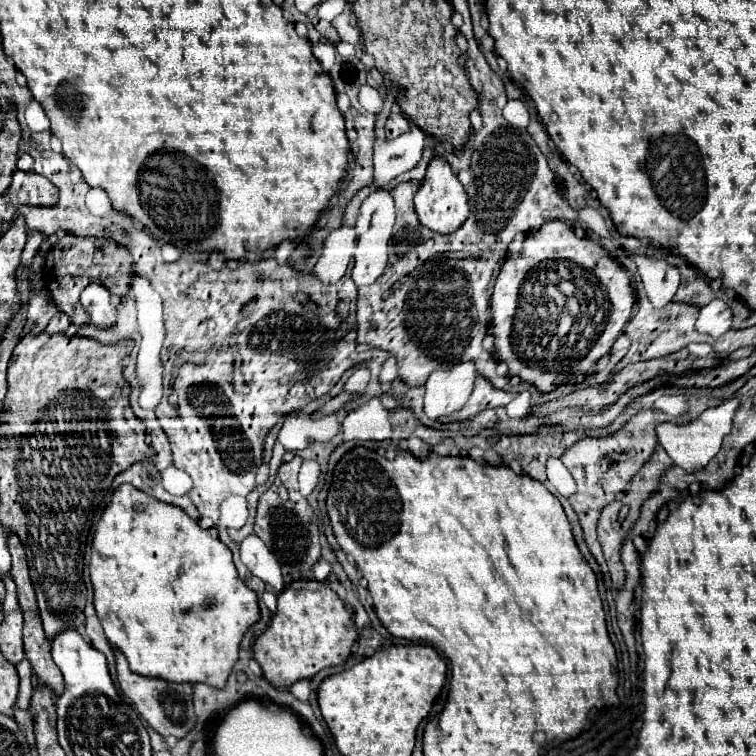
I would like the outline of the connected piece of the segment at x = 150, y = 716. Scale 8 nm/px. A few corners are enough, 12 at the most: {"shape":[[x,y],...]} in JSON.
{"shape":[[114,649],[118,685],[162,737],[194,727],[192,685],[136,675]]}

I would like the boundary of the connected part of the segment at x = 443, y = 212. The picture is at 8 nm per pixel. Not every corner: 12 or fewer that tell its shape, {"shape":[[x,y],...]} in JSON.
{"shape":[[442,155],[414,195],[420,223],[452,233],[468,217],[466,191]]}

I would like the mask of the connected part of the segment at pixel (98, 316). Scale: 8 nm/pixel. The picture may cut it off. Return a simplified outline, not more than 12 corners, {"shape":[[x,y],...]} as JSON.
{"shape":[[90,283],[80,295],[90,323],[110,327],[114,305],[100,283]]}

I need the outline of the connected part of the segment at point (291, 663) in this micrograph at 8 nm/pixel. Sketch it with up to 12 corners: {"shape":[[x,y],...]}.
{"shape":[[298,579],[252,651],[288,689],[342,665],[354,621],[326,583]]}

